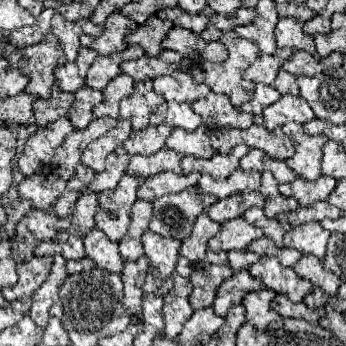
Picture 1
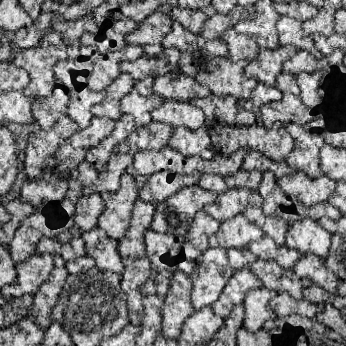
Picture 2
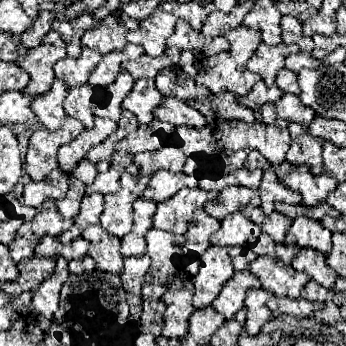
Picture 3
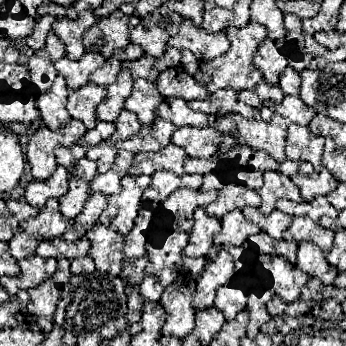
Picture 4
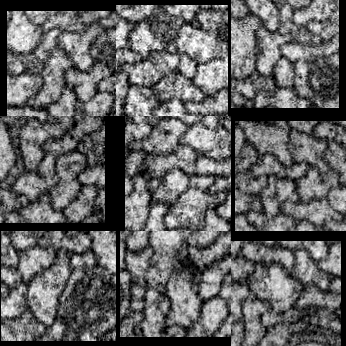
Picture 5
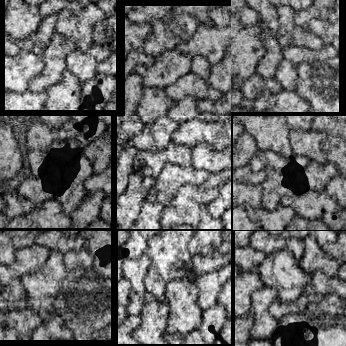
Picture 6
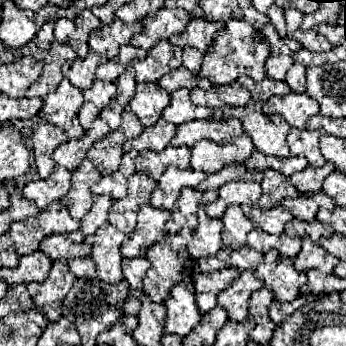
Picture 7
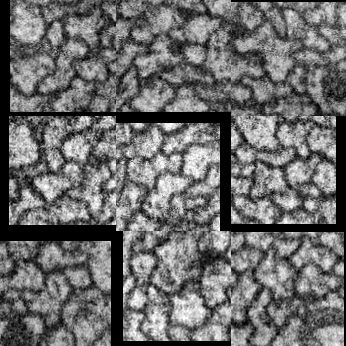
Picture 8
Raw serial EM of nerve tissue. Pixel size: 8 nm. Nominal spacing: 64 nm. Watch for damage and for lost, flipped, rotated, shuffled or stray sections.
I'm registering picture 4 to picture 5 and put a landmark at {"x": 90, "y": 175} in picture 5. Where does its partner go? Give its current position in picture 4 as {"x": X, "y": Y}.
{"x": 101, "y": 183}

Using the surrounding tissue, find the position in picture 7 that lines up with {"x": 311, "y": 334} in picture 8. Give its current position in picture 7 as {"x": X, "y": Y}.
{"x": 313, "y": 333}

